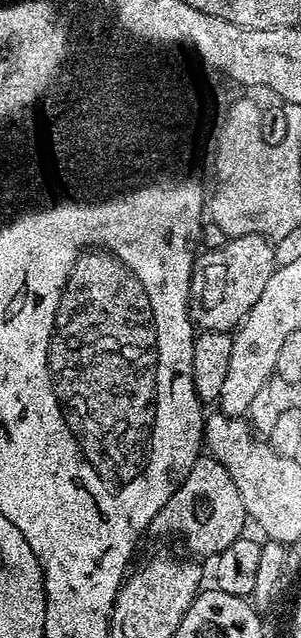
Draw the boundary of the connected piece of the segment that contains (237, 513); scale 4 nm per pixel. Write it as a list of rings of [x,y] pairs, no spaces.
[[[204,453],[190,465],[186,481],[182,481],[170,501],[158,509],[150,531],[156,535],[177,535],[189,556],[215,557],[226,549],[226,545],[234,545],[234,541],[245,534],[244,526],[249,523],[248,510],[242,501],[242,493],[238,493],[238,485],[234,485],[234,477],[230,477],[226,465]]]

